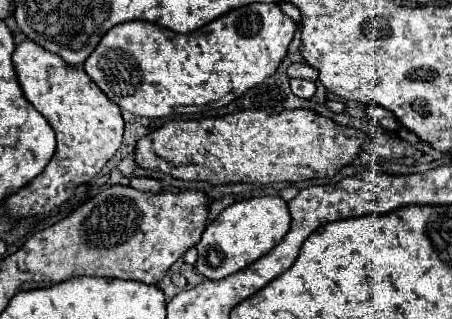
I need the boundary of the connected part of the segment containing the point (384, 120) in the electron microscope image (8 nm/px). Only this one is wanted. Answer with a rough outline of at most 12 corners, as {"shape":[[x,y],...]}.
{"shape":[[368,106],[374,116],[386,130],[400,126],[394,114],[382,106]]}

